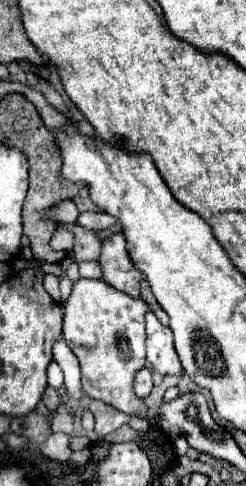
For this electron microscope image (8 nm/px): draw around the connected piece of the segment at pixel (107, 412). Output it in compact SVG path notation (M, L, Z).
M92 401L88 409L92 411L92 415L94 415L94 419L96 419L94 431L96 431L96 435L100 435L100 437L116 431L122 423L130 423L130 425L132 425L130 415L120 413L120 411L116 411L114 407L110 407L110 405L102 403L102 401Z

